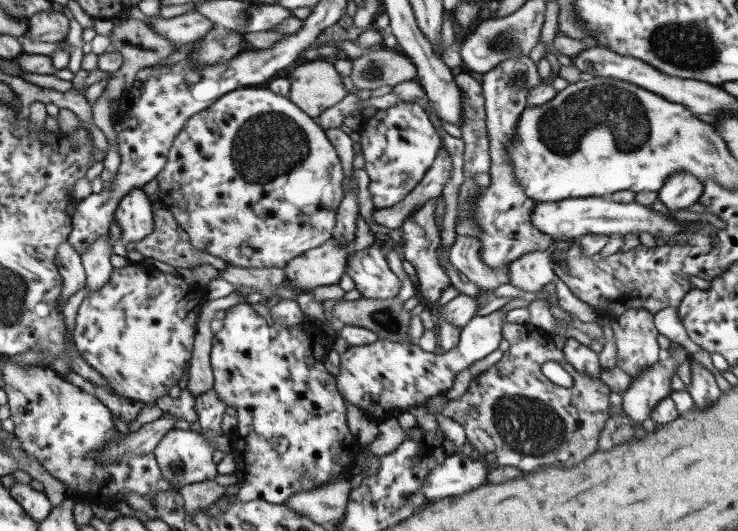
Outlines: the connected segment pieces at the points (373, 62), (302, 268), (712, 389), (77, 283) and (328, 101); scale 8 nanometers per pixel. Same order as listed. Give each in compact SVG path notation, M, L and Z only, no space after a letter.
M377 47L372 53L353 62L352 83L358 89L392 87L417 79L416 66L409 58L385 47Z
M330 239L290 260L284 268L284 284L304 291L336 285L347 274L346 262L352 252L336 239Z
M691 360L690 378L692 381L687 387L687 391L693 398L694 407L704 408L708 404L712 404L718 396L720 396L720 388L716 383L714 374L705 368L700 362Z
M62 242L58 246L57 262L58 272L62 276L62 291L60 291L60 307L58 310L62 312L62 308L68 298L72 298L75 292L78 292L86 282L86 272L81 263L81 255L70 246L70 242Z
M316 59L293 69L288 98L315 120L349 94L328 59Z

